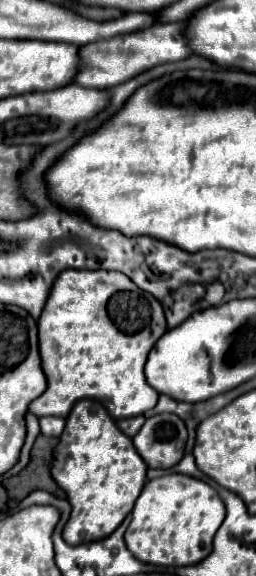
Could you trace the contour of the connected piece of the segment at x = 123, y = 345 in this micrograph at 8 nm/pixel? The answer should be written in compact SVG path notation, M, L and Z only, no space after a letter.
M65 270L55 280L43 314L39 318L39 352L43 372L47 376L47 390L35 398L29 412L35 416L67 416L77 400L93 398L105 404L113 418L139 416L157 404L157 390L153 390L143 374L147 354L153 344L167 330L163 308L149 292L139 290L125 274L111 270Z

